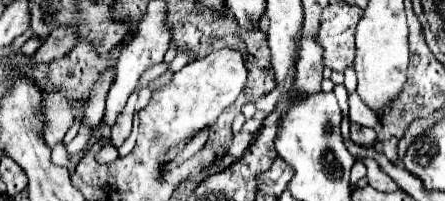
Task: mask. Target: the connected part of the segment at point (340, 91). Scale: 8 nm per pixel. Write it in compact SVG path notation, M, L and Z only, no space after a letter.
M336 84L333 92L338 100L338 104L342 109L343 115L349 119L348 92L343 84Z

